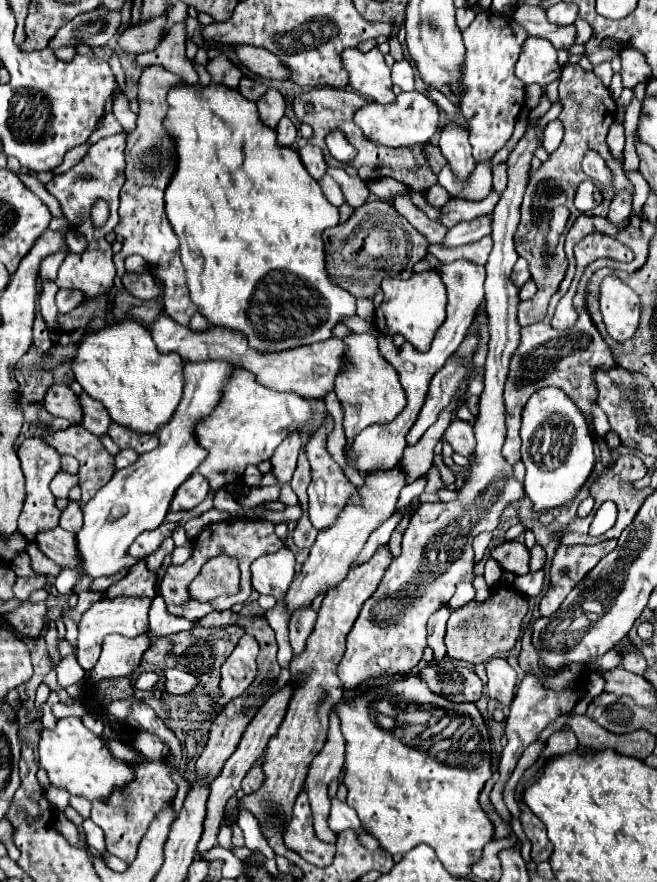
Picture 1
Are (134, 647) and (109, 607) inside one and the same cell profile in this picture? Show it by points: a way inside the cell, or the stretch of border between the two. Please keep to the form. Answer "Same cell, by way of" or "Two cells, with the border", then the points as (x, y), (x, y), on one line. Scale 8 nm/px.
Two cells, with the border (86, 672), (92, 670), (96, 665), (97, 657), (100, 657), (101, 654), (101, 645), (106, 636), (121, 634), (128, 638), (135, 638), (147, 632)

